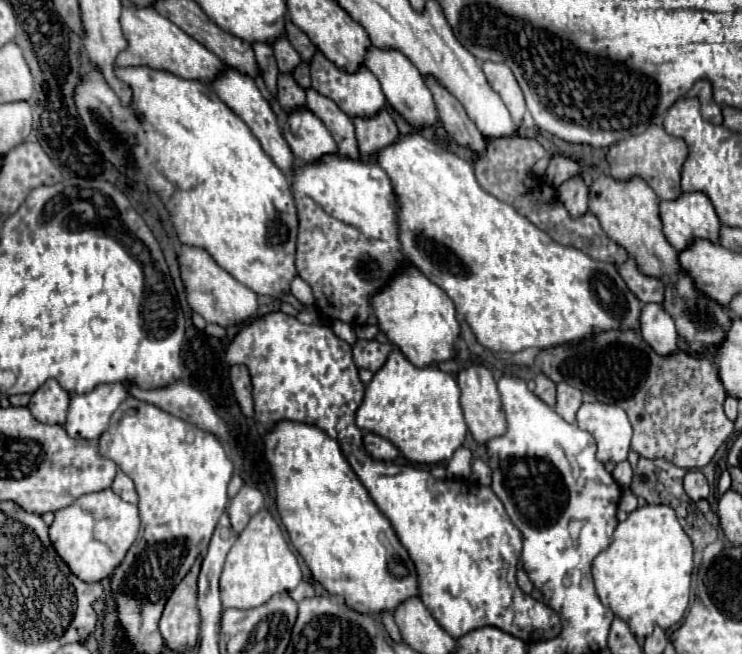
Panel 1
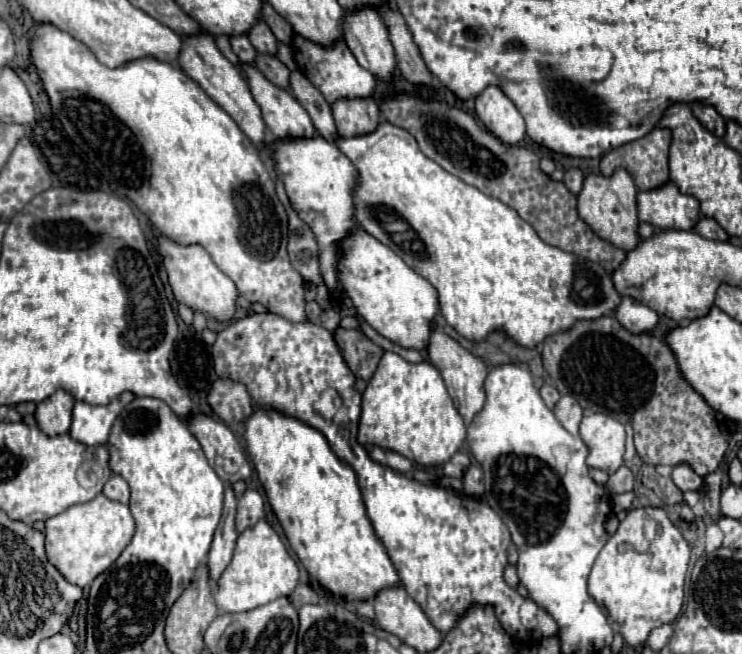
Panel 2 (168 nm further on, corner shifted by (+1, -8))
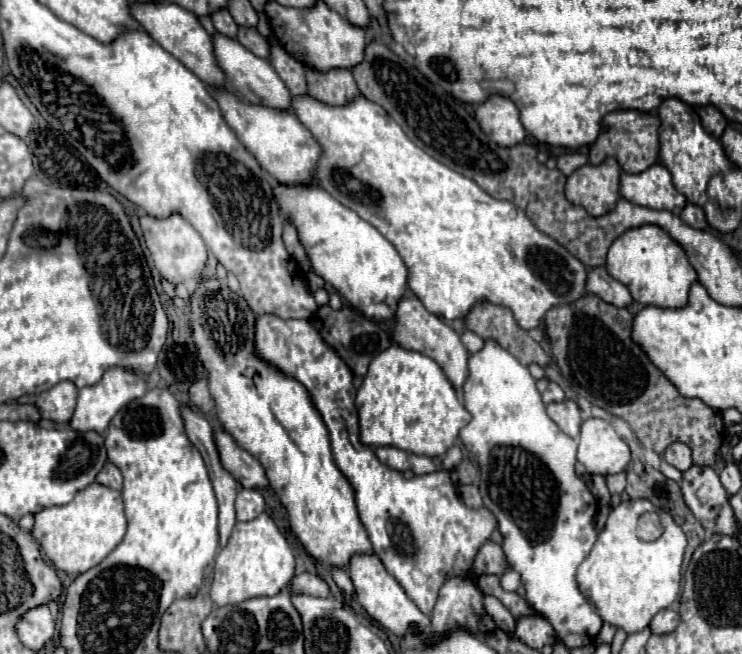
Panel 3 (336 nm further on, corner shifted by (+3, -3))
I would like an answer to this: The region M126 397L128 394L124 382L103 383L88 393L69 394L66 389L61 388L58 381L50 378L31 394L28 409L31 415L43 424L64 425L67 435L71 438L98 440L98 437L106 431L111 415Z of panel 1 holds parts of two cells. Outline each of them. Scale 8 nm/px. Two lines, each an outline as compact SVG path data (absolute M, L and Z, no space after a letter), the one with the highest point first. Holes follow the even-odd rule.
M47 379L30 400L28 409L37 421L61 426L66 423L70 394L55 379Z
M124 382L103 383L83 394L70 394L64 428L75 439L95 439L106 431L111 415L128 397Z

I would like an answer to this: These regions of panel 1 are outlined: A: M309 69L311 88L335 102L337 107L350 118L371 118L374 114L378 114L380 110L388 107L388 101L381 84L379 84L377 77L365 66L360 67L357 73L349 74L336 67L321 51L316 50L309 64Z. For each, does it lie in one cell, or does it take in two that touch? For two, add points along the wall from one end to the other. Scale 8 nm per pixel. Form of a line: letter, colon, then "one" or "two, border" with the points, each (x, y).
A: one

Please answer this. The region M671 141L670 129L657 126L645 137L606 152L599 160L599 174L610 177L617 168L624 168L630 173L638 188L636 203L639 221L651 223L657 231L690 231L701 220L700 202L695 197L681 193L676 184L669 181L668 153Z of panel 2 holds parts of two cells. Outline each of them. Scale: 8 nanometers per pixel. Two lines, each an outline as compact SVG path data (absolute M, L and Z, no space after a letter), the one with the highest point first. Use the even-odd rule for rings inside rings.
M657 126L645 137L606 152L599 160L599 174L610 177L617 168L624 168L630 173L639 191L649 191L654 187L662 186L670 177L668 153L671 141L670 129Z
M673 181L649 191L638 190L636 203L638 220L651 223L657 231L690 231L701 220L700 202L681 193Z

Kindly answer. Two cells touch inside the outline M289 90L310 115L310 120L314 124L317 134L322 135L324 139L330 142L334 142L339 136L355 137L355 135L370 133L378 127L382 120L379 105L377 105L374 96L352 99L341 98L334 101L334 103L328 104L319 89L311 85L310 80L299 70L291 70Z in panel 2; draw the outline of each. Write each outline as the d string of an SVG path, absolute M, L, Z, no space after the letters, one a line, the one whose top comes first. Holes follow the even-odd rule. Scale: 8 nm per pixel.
M291 70L289 90L310 115L310 120L314 124L317 134L322 135L330 142L334 142L339 134L331 113L331 104L328 104L328 101L324 99L319 89L311 85L310 80L302 72Z
M374 96L338 99L331 103L331 113L338 134L342 137L370 133L382 120Z

